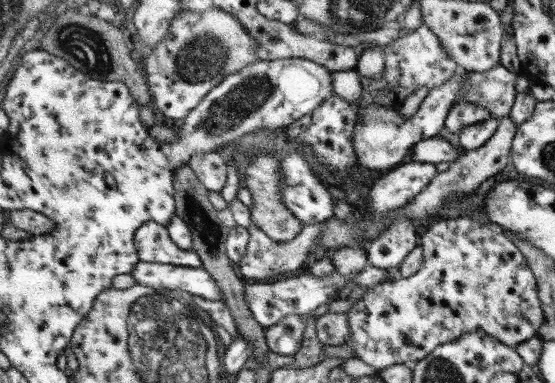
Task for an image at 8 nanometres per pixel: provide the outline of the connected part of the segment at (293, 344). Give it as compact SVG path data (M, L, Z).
M295 313L268 327L266 340L270 351L294 356L302 348L307 323L305 315Z

